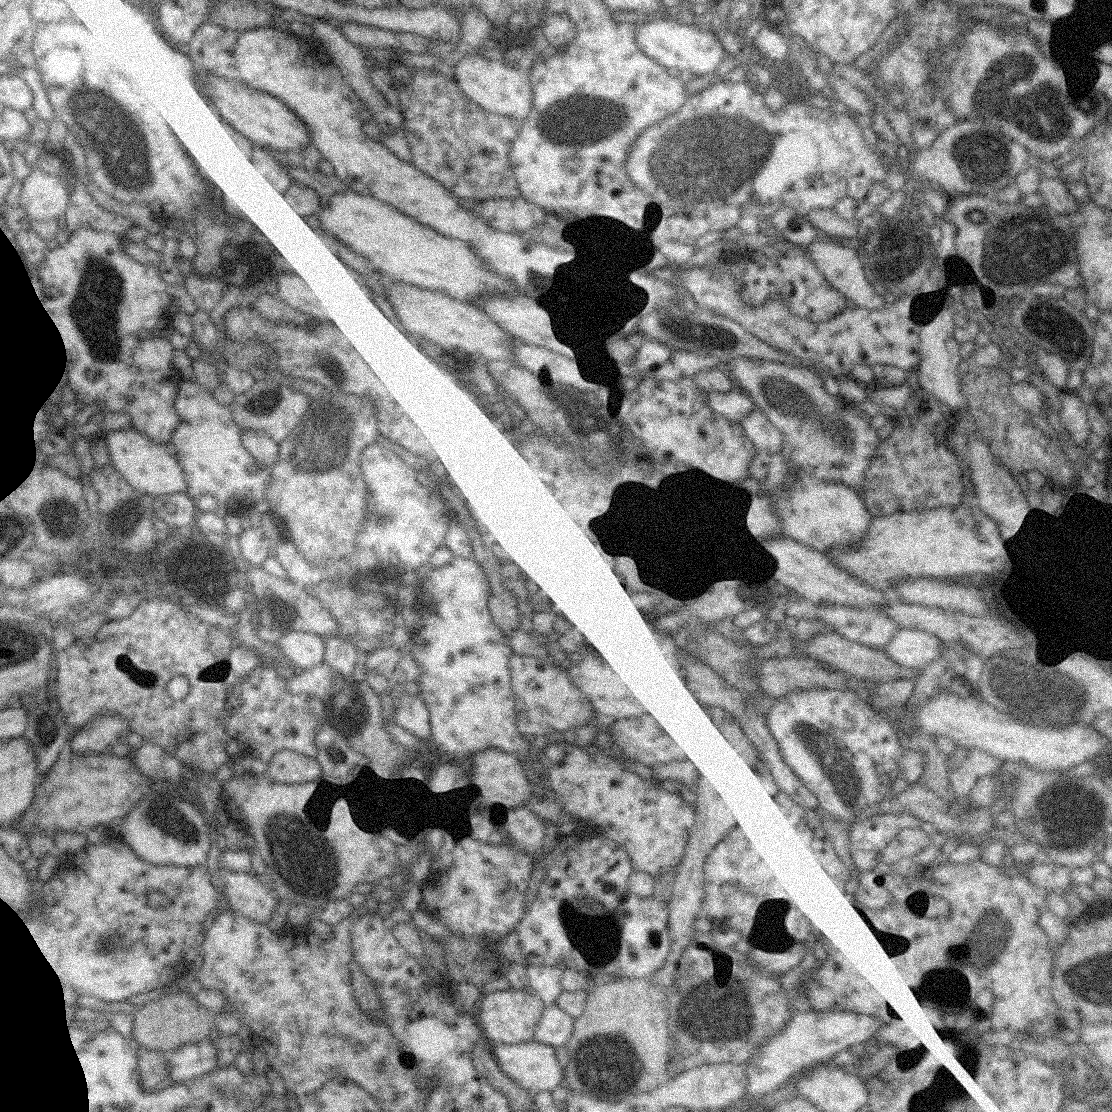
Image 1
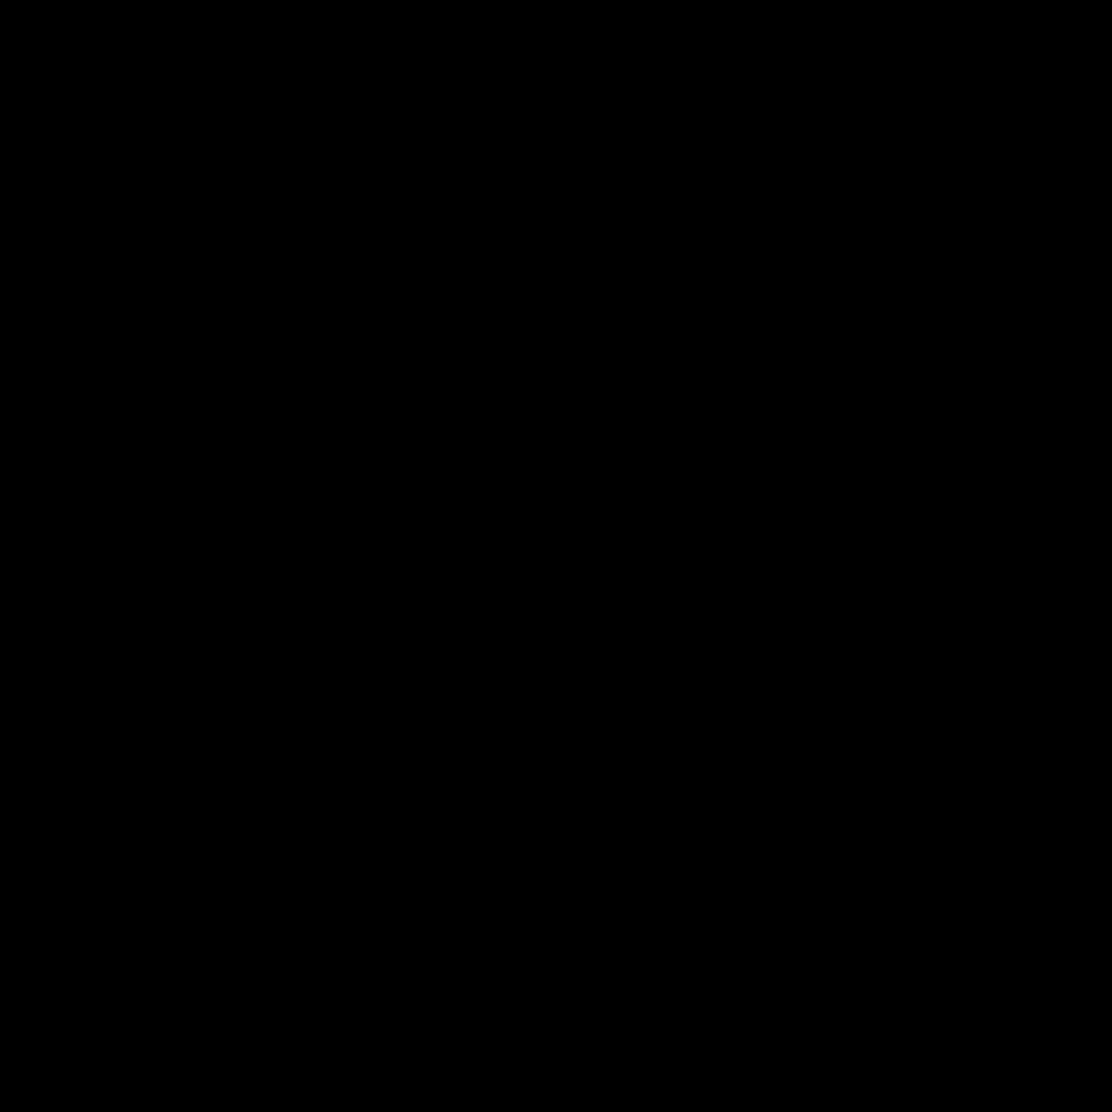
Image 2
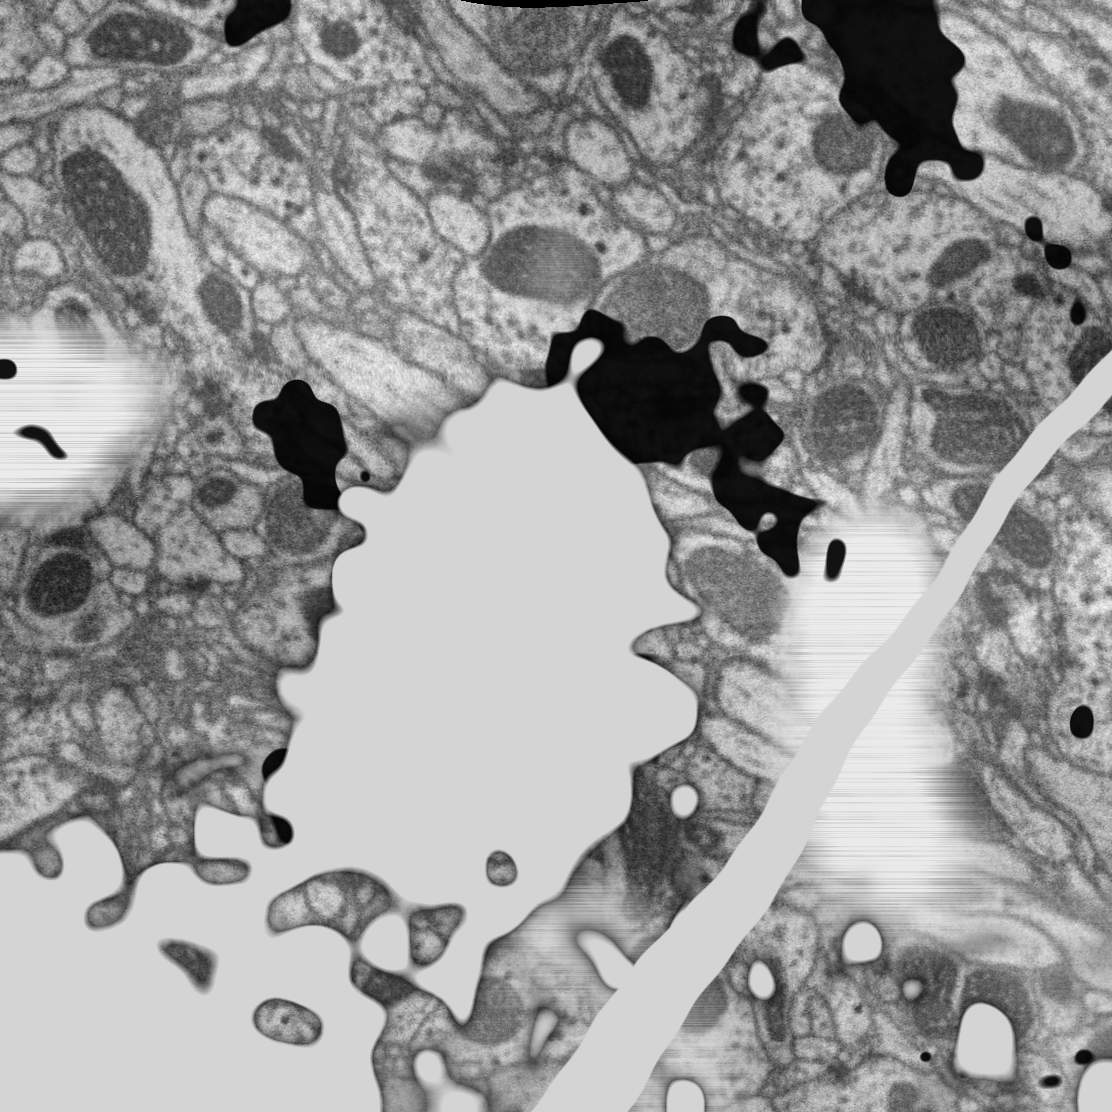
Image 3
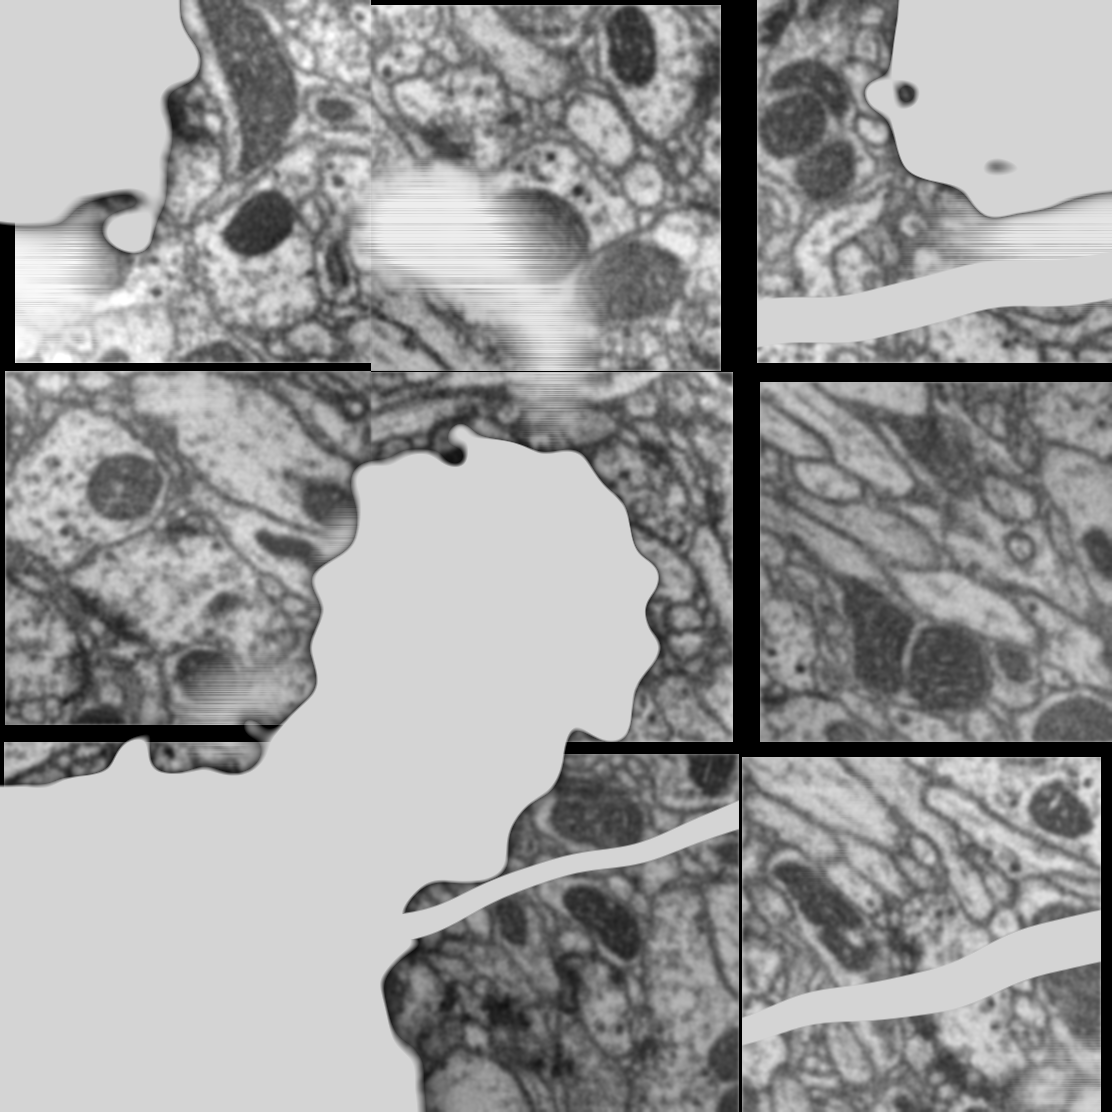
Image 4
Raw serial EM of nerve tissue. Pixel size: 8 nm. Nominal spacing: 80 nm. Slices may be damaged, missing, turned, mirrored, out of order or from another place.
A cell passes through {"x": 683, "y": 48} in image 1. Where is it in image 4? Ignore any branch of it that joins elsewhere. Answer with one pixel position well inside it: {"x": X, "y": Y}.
{"x": 643, "y": 183}

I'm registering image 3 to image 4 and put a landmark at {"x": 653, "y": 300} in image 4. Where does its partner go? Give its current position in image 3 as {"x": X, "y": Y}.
{"x": 676, "y": 326}

